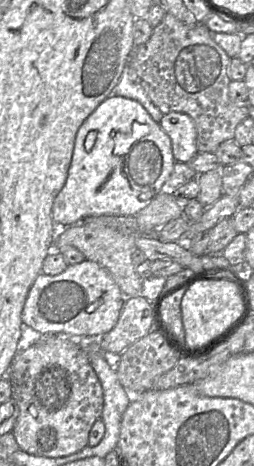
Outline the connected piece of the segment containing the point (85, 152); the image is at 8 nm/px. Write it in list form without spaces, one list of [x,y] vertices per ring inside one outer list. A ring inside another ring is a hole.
[[[110,95],[80,126],[67,180],[54,200],[52,217],[59,230],[102,215],[134,216],[165,190],[176,160],[170,137],[137,101]]]

